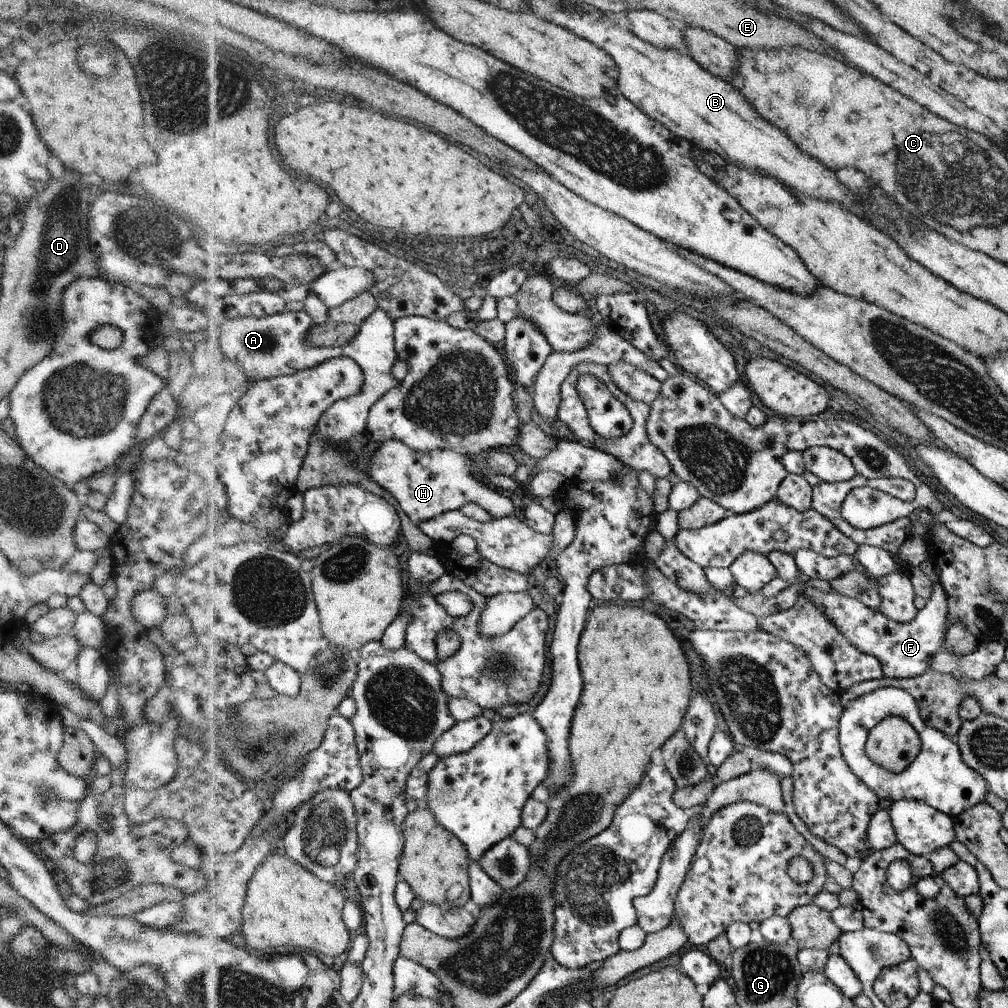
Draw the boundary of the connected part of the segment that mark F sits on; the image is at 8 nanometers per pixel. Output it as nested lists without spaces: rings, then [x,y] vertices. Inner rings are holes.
[[[780,550],[768,554],[772,564],[779,570],[779,577],[786,582],[802,586],[802,594],[806,600],[816,604],[834,622],[834,626],[859,648],[864,654],[872,654],[882,664],[884,677],[905,679],[930,671],[930,660],[934,654],[944,651],[944,642],[948,630],[946,622],[946,591],[940,582],[932,582],[932,596],[928,598],[924,608],[919,610],[915,620],[899,622],[889,619],[882,611],[872,611],[859,598],[848,598],[838,593],[826,593],[818,588],[806,586],[806,582],[798,580],[800,570],[792,555]]]

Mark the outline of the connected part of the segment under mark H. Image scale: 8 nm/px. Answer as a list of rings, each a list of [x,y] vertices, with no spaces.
[[[388,440],[375,452],[373,478],[389,490],[402,504],[410,518],[420,527],[426,520],[458,510],[470,502],[480,505],[493,520],[514,516],[514,504],[510,498],[482,486],[470,470],[470,460],[456,450],[422,452],[402,440]]]

